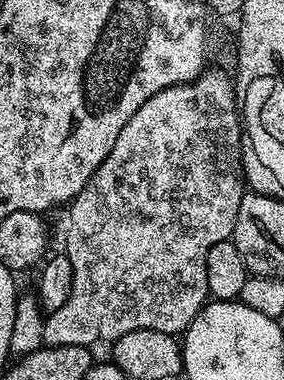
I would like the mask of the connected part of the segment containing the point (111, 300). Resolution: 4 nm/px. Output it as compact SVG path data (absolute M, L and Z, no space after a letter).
M208 67L189 84L174 84L149 98L129 122L125 122L125 130L117 134L117 142L113 142L113 150L97 166L97 170L89 178L89 182L75 195L67 212L67 229L63 232L62 251L69 258L69 266L73 266L73 286L69 290L69 298L65 298L65 306L50 313L43 322L43 343L46 347L96 346L102 340L114 342L121 334L129 334L129 330L161 330L161 334L178 337L186 332L193 318L208 303L207 279L205 266L209 258L209 250L217 246L217 242L225 242L235 235L235 219L241 206L241 198L245 191L243 178L243 150L245 132L241 127L241 104L237 99L232 77L227 76L219 68Z

